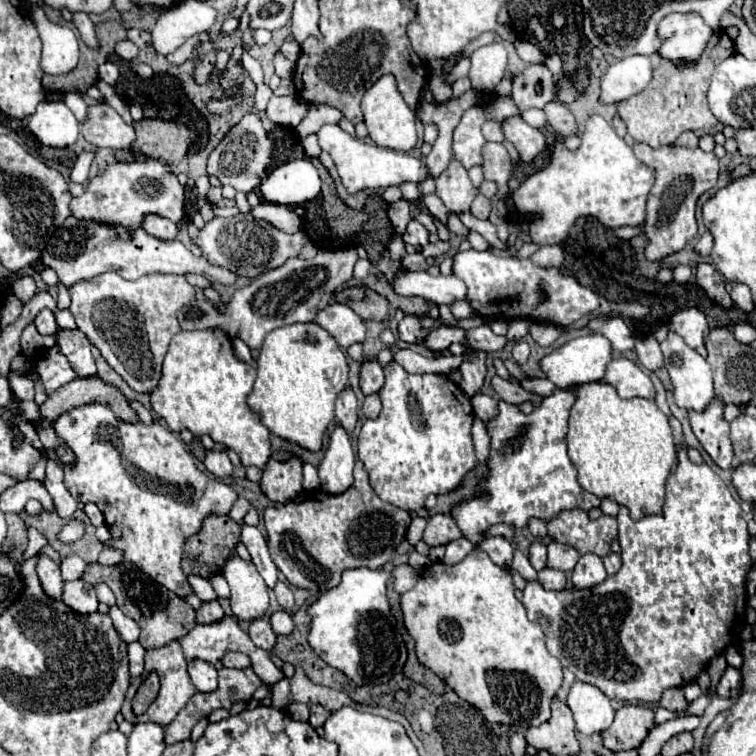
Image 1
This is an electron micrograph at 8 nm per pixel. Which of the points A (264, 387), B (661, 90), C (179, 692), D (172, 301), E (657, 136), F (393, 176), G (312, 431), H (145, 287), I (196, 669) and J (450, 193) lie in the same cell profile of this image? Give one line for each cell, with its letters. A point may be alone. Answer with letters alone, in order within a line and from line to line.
A G
B E
C
D H
F
I
J

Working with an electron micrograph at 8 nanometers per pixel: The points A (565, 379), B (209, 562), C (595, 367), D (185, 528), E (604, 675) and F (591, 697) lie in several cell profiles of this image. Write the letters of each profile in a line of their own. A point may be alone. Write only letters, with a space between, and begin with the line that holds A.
A C
B
D
E
F

